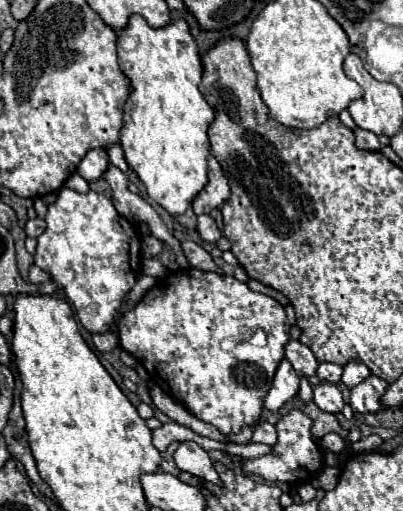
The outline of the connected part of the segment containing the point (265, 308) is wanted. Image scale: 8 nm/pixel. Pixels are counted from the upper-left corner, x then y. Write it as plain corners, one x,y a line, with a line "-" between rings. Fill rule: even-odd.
184,268
184,270
178,270
178,272
170,272
168,276
164,276
162,280
158,280
158,284
138,302
138,306
134,308
134,314
128,312
120,320
120,346
126,352
130,352
138,362
142,362
142,366
146,368
150,380
156,386
160,386
164,394
168,394
168,396
180,400
182,404
186,404
186,408
196,418
214,424
222,434
230,434
230,432
240,432
242,426
256,424
260,420
264,396
270,390
270,384
272,384
272,378
274,378
274,372
276,372
278,364
284,360
284,346
288,344
288,330
290,330
290,324
288,324
286,312
284,312
282,304
278,304
276,300
272,300
268,296
266,296
266,300
260,300
258,292
250,292
250,288
244,282
238,282
234,276
220,276
220,274
214,274
214,272
202,272
202,270
196,270
196,268
-
256,330
262,330
266,334
266,342
260,344
260,346
256,342
252,342
252,336
244,334
244,332
254,334
-
224,340
236,340
236,346
230,346
230,350
224,350
224,344
222,344

